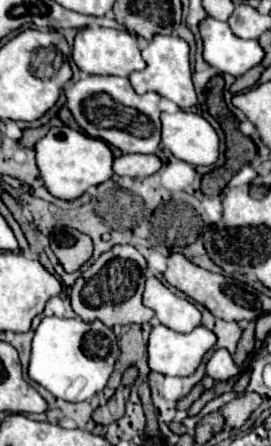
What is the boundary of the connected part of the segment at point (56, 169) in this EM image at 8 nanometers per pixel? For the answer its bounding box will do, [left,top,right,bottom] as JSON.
[34,127,112,199]

